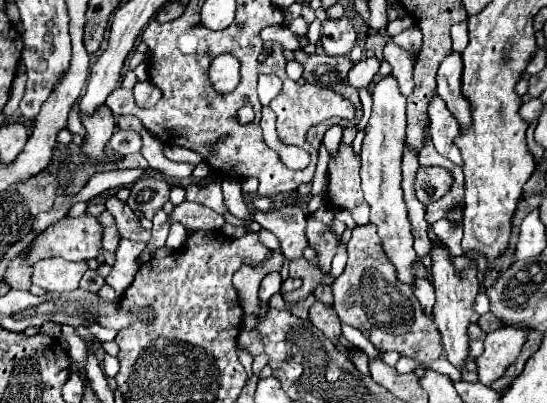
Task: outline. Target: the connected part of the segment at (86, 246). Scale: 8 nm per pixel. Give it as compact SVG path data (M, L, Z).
M93 216L63 218L51 224L41 236L37 236L25 256L27 264L35 264L43 258L87 260L101 254L101 226Z

